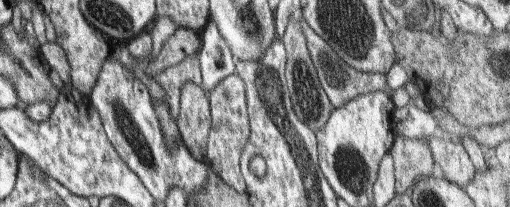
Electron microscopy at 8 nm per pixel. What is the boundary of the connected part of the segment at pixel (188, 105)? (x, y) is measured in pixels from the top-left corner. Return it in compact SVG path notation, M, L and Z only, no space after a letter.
M188 80L181 88L181 108L179 116L175 119L178 124L179 135L189 153L197 161L207 162L207 138L212 124L212 115L210 112L210 99L205 96L205 90L201 85L197 85Z

